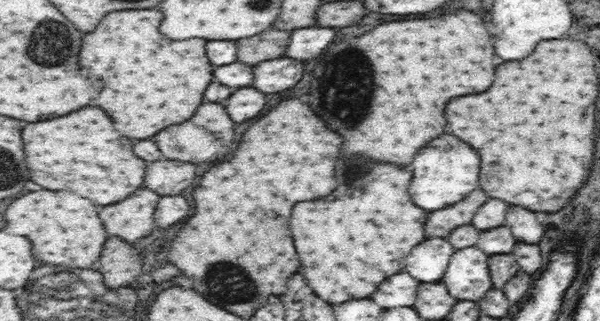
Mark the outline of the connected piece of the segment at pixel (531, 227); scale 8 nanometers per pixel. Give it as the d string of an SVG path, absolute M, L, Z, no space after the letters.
M510 206L506 214L506 226L512 230L514 238L518 242L540 242L544 236L544 228L538 222L536 214L522 208L522 206Z

